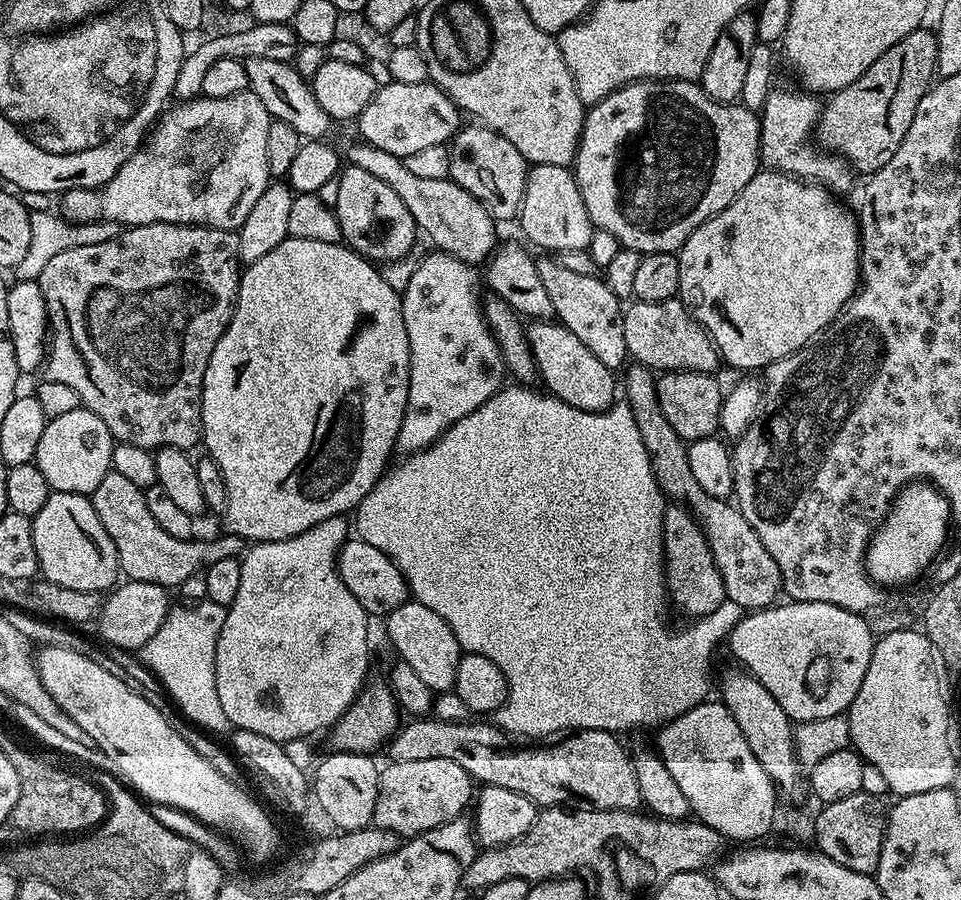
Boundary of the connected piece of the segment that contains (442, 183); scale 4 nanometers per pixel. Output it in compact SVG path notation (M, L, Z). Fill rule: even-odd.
M356 142L348 156L353 167L369 170L374 178L381 179L398 194L410 210L417 229L432 239L433 249L473 266L483 265L497 249L497 221L485 210L484 204L478 202L469 191L458 186L450 178L419 178L418 174L413 174L407 169L401 157L363 142Z

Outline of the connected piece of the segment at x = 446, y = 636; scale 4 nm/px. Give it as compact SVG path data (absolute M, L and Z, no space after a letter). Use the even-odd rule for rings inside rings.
M414 598L407 603L398 606L397 609L386 616L388 622L388 636L396 647L396 652L401 661L426 682L426 686L432 689L433 693L451 693L456 687L458 678L458 662L462 655L462 649L454 630L430 606L422 606Z

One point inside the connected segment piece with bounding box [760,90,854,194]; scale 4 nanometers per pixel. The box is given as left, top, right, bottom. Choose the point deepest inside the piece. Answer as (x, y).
(788, 122)

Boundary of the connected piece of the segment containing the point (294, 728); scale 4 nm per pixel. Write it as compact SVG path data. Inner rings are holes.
M331 516L294 538L261 540L253 543L243 553L240 560L242 579L238 585L238 598L234 598L234 602L228 605L222 622L222 630L216 633L218 702L222 702L222 710L233 729L262 734L266 738L281 742L300 740L303 736L312 736L315 732L322 731L323 728L324 731L329 729L338 718L342 718L345 710L356 700L360 689L365 687L366 679L364 680L364 678L368 674L368 622L370 622L370 616L364 611L354 594L347 589L337 568L337 556L340 548L350 536L350 524L349 521L348 524L346 521L344 516Z

